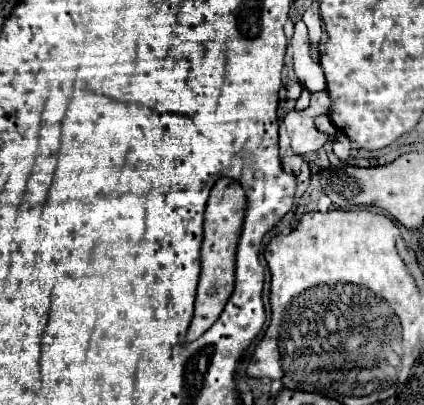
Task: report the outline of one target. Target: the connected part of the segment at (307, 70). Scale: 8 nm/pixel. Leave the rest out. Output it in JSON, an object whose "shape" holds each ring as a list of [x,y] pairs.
{"shape":[[[296,22],[294,26],[294,36],[290,40],[292,50],[294,50],[294,72],[304,88],[310,92],[320,92],[326,88],[324,72],[320,64],[312,62],[310,58],[310,44],[308,44],[308,30],[304,22]]]}

